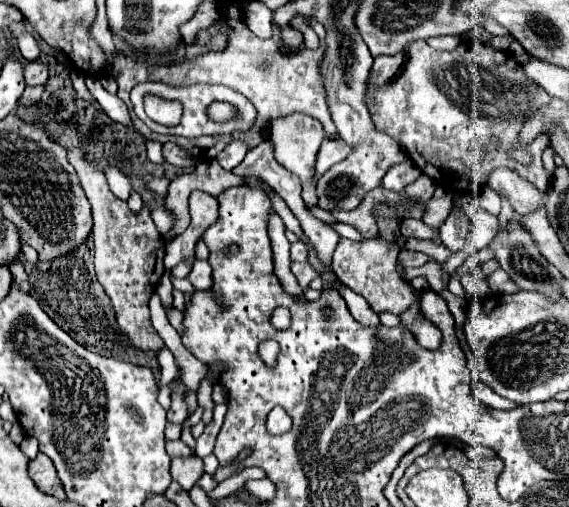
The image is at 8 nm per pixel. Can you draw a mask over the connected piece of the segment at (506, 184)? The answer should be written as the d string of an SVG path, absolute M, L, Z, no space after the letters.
M505 168L495 170L491 174L489 186L499 196L505 196L511 202L511 206L513 206L513 210L517 214L529 214L529 212L537 210L545 202L545 194L539 192L527 180L519 178L513 170L505 170Z

